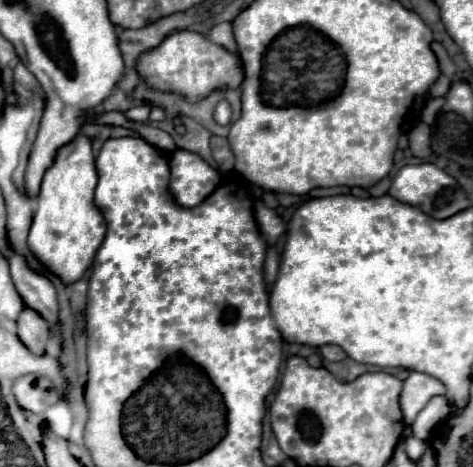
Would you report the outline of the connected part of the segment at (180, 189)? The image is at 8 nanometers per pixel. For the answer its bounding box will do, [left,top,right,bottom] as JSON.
[170,150,222,208]

